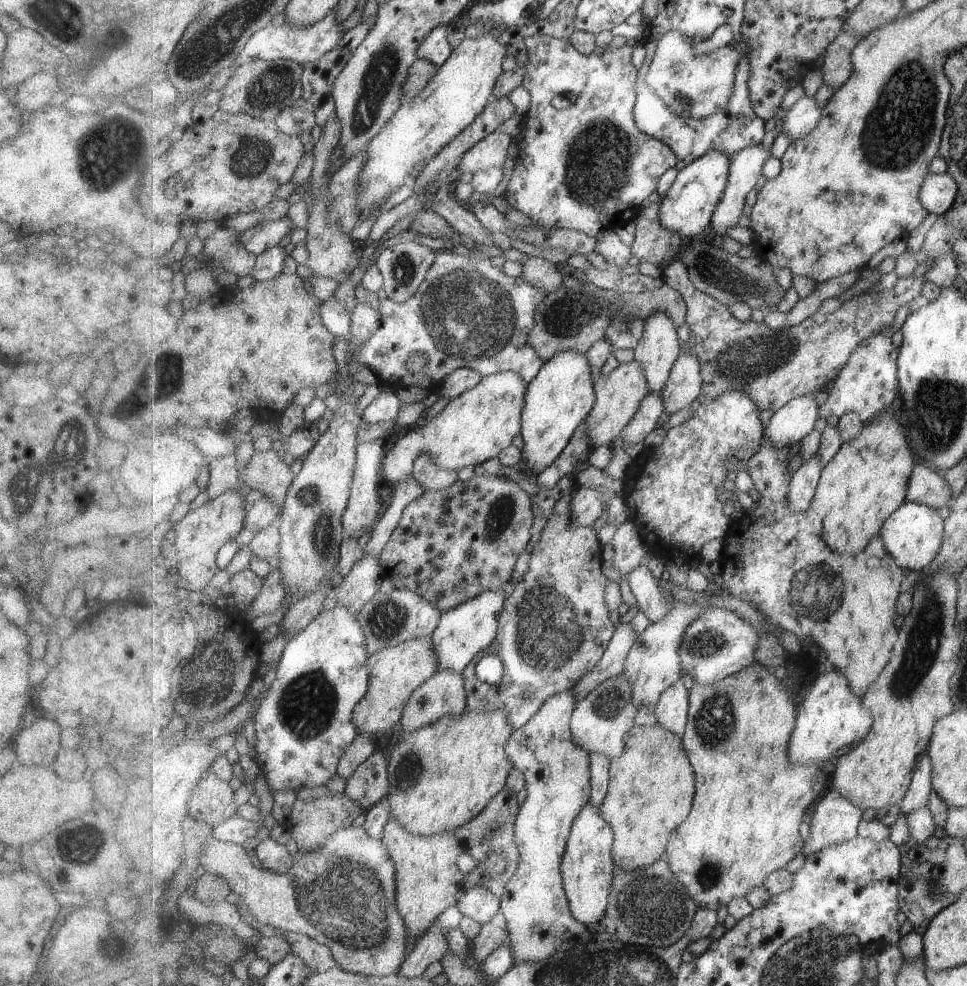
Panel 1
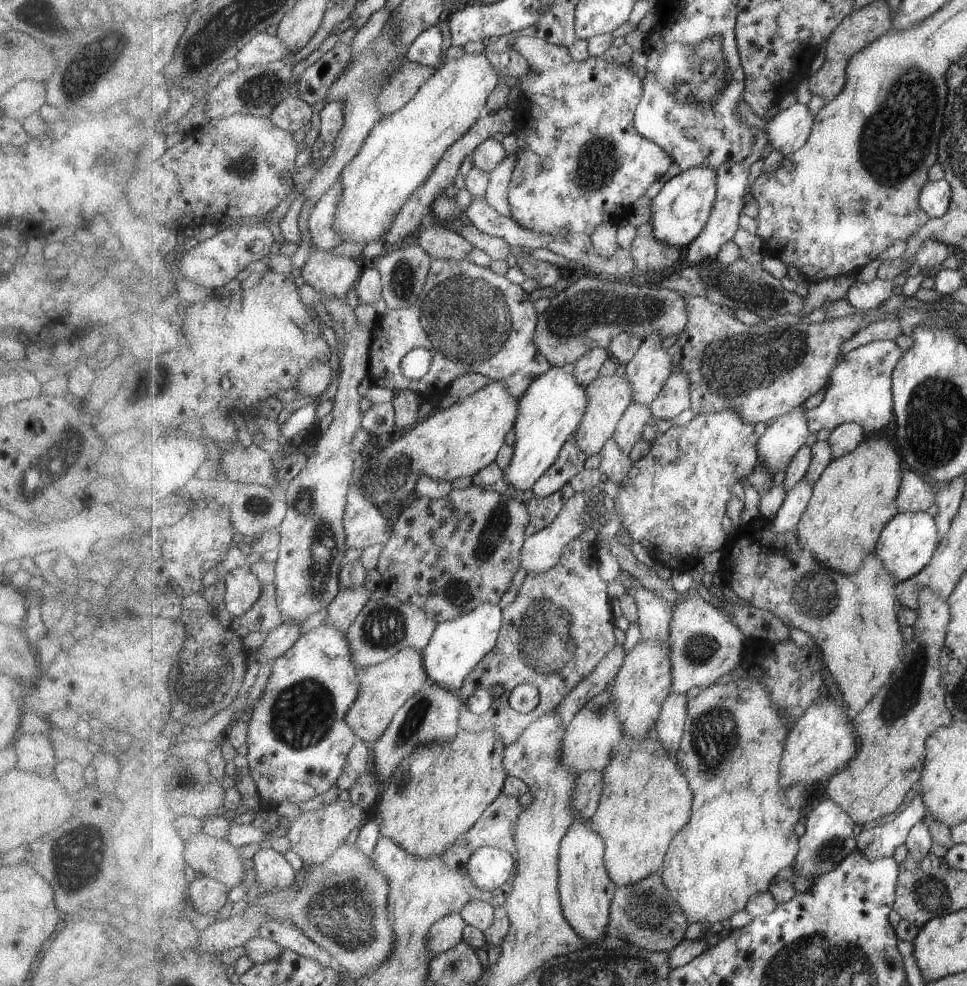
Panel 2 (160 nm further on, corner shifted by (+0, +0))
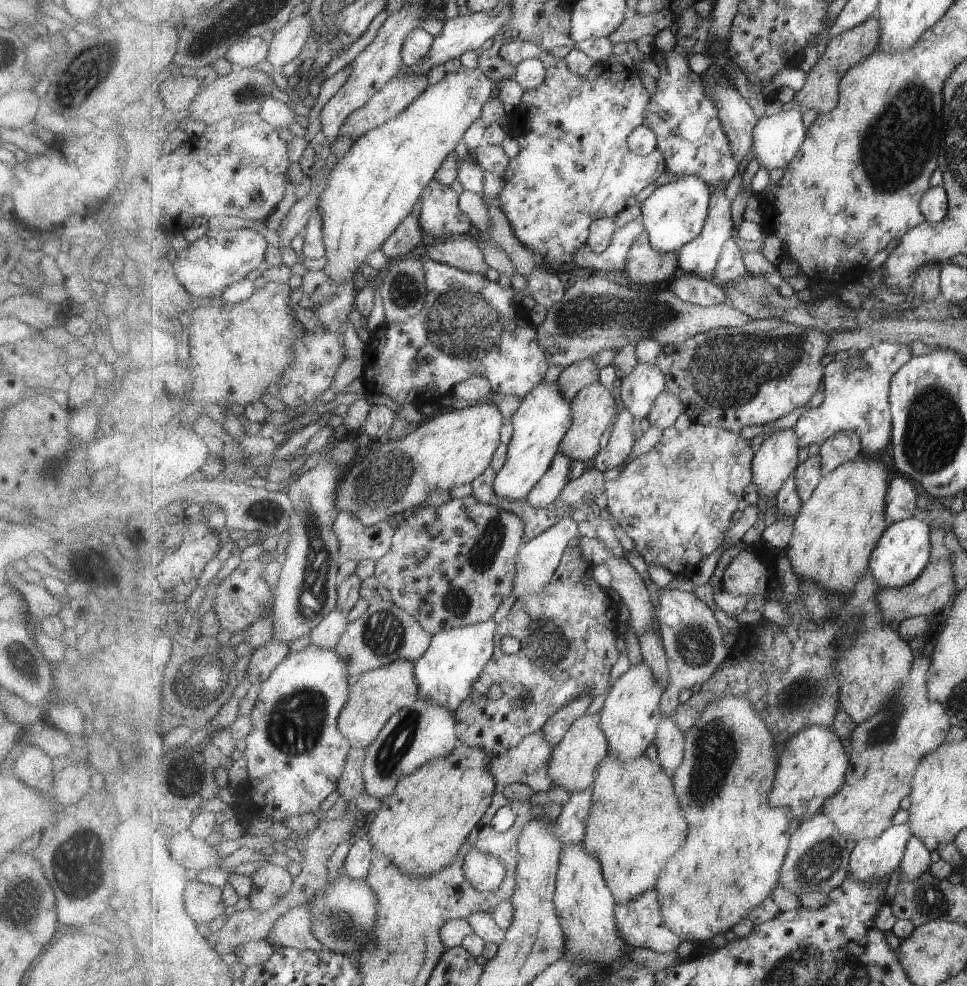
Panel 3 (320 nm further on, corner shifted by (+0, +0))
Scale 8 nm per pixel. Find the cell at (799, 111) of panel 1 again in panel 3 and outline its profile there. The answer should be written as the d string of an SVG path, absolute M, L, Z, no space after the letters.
M792 107L788 111L763 117L756 124L752 153L769 172L775 168L785 170L796 158L807 135L803 112Z

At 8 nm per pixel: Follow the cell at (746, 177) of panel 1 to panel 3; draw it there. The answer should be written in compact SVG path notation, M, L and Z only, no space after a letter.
M721 181L717 187L713 187L708 219L702 233L695 240L688 242L678 252L679 266L687 275L697 275L701 278L714 281L716 266L719 262L724 242L731 238L731 232L733 232L731 202L729 202L729 198L725 194L726 184L725 181Z

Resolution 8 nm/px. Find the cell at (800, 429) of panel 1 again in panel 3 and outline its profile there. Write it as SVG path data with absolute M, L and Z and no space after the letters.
M781 429L769 438L764 438L752 462L753 484L758 493L767 500L788 482L799 466L800 444L797 433L792 429Z

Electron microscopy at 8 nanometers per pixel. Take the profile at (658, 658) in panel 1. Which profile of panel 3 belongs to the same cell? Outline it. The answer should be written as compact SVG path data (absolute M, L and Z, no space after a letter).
M644 662L631 665L627 672L613 682L598 714L601 728L608 737L609 754L622 761L640 759L647 752L647 748L655 744L663 719L660 704L664 692L653 671Z

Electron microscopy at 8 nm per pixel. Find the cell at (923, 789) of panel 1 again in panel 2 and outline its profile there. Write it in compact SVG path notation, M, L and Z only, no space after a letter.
M919 792L893 821L861 831L857 836L857 852L864 853L869 860L892 857L899 846L906 844L913 827L925 822L927 814Z

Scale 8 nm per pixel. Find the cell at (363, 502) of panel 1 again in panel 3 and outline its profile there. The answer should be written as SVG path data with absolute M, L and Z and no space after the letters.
M339 511L332 527L339 539L342 556L358 563L381 560L391 550L396 533L389 522L369 527L347 511Z

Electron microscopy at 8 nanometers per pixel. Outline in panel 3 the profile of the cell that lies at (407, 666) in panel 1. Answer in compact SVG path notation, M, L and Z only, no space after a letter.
M397 660L351 679L348 703L338 718L339 730L351 741L352 748L366 750L377 740L383 727L397 712L419 700L420 688L415 676L416 664Z

